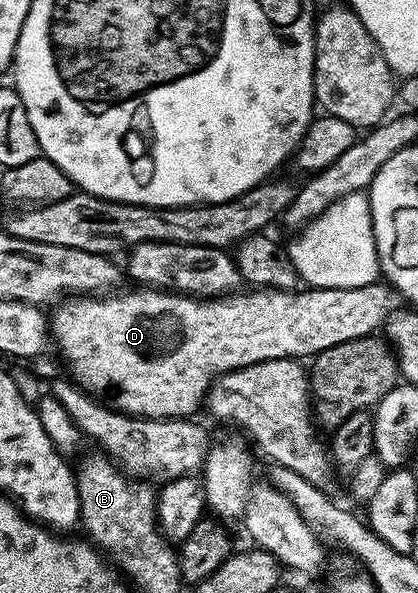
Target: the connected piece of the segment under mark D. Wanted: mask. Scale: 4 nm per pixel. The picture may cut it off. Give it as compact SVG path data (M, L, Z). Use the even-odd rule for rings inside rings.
M380 280L371 282L369 286L363 286L362 288L326 288L325 290L319 288L297 288L293 291L248 288L245 289L245 294L233 292L227 296L217 296L207 300L155 288L132 289L136 290L128 290L125 294L112 292L107 296L72 296L67 300L61 301L53 309L57 310L50 314L50 334L54 339L54 346L60 349L60 354L64 357L65 364L68 365L69 372L67 371L67 373L70 375L71 381L75 382L85 394L91 394L100 400L107 400L113 410L119 410L121 414L131 414L134 418L187 419L189 416L195 415L192 413L199 406L201 409L205 405L208 389L212 387L212 383L221 374L229 374L231 370L240 370L244 366L258 364L266 360L274 360L275 358L308 360L322 353L326 348L334 348L334 344L346 344L346 340L375 335L379 331L376 329L379 326L381 329L388 319L401 309L400 305L402 305L402 299L396 293L396 289L392 285L385 284Z

